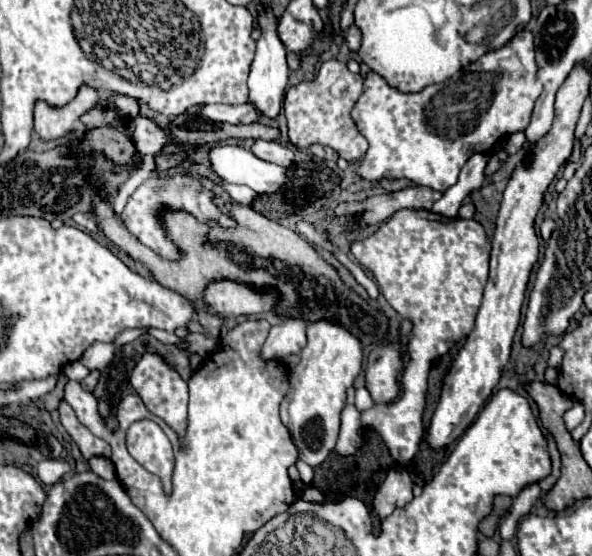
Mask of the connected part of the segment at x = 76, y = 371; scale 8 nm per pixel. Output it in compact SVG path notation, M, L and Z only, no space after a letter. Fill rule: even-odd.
M73 361L61 369L61 375L69 375L69 379L73 381L83 381L89 375L89 369L81 361Z

